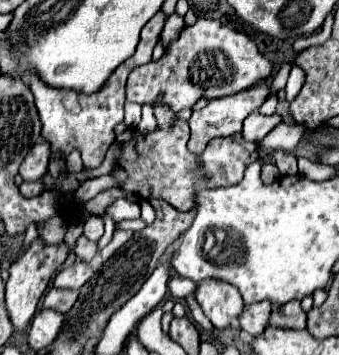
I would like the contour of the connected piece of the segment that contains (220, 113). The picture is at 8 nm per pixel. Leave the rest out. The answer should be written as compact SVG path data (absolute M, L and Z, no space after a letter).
M262 80L256 86L252 86L250 90L244 90L240 94L232 94L232 96L226 96L226 98L210 100L206 104L206 108L202 108L200 112L194 112L192 118L188 120L188 124L190 124L188 149L195 154L200 154L204 151L204 146L212 138L226 138L226 136L232 136L232 134L240 132L245 118L257 111L262 106L262 102L268 98L268 88L270 88L270 80Z

